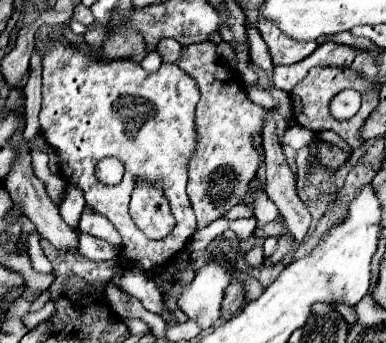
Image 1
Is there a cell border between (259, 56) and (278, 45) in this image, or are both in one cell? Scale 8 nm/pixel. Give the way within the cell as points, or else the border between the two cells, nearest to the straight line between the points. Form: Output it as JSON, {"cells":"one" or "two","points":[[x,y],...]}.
{"cells":"two","points":[[254,23],[256,25],[256,28],[260,31],[260,34],[262,35],[264,42],[268,45],[268,50],[272,62],[275,65]]}

